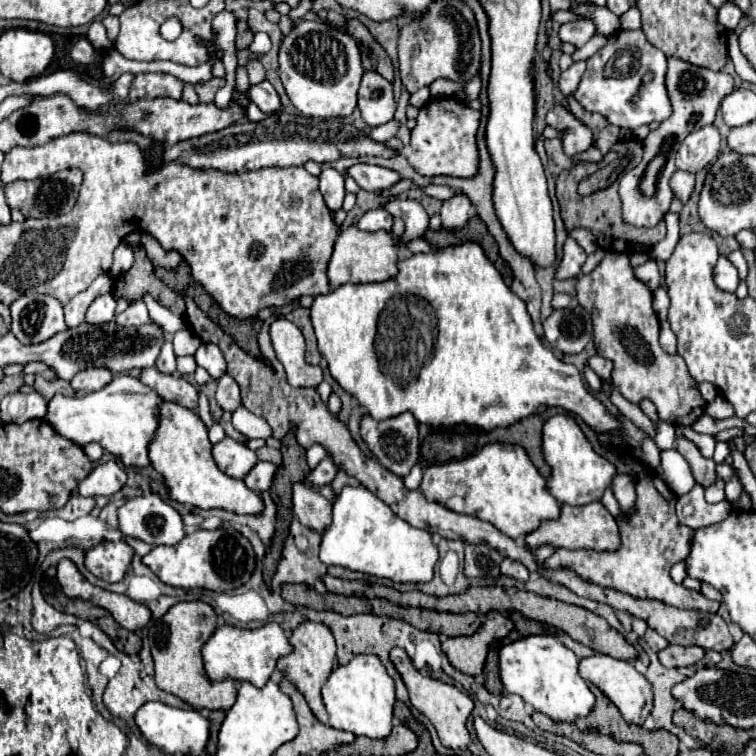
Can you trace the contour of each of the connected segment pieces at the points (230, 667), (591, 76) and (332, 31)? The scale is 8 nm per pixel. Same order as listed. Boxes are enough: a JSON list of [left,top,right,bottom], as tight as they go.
[[202,622,292,688],[574,30,672,130],[278,20,364,118]]

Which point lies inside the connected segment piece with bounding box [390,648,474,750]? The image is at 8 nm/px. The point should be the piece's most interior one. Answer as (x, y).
(447, 708)

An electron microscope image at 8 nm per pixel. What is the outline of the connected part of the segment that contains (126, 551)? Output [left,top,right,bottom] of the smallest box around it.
[84,540,134,582]

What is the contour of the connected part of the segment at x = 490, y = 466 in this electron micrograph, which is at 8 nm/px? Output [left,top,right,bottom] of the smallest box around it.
[420,444,560,540]

